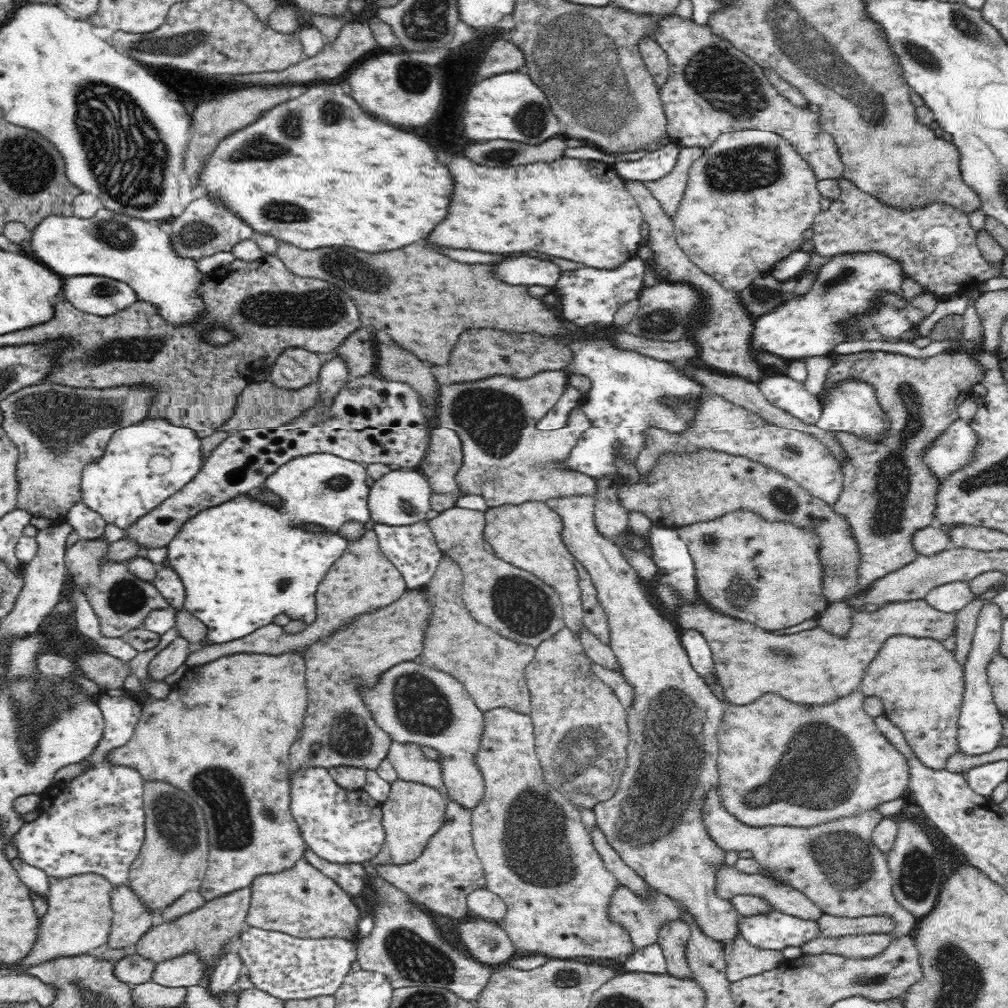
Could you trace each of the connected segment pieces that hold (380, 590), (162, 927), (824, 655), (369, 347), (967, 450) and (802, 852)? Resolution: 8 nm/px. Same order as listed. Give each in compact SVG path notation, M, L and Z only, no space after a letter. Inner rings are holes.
M365 529L360 539L349 542L344 554L332 564L318 585L316 597L316 618L302 632L286 633L284 627L272 622L258 628L254 632L232 642L214 644L214 646L194 646L186 657L185 664L191 667L203 665L218 660L228 654L266 654L278 656L284 652L299 652L306 650L319 641L332 636L336 630L350 624L356 616L380 610L396 602L406 591L407 584L401 572L384 556L376 533Z
M247 887L216 897L206 901L206 905L201 908L188 912L188 914L184 914L184 916L168 922L168 924L155 921L149 931L141 936L141 939L135 944L135 950L132 951L143 956L146 960L158 963L176 958L176 956L186 954L186 952L195 952L201 958L201 962L209 968L206 978L202 978L199 984L199 986L207 989L213 970L212 966L214 966L214 956L220 954L222 948L231 940L238 938L247 926L245 921L250 908L251 892L252 888Z
M926 599L886 603L881 607L876 607L875 610L860 610L858 612L854 612L852 614L852 626L850 626L850 632L848 632L847 636L836 636L835 634L824 630L819 625L813 629L804 630L794 634L775 635L774 633L765 631L763 628L760 628L751 622L738 620L734 617L724 615L714 610L704 601L702 604L686 604L686 606L680 606L680 608L678 608L677 620L678 624L680 624L684 630L698 629L698 631L704 635L704 639L710 646L713 662L715 663L714 669L716 670L717 678L719 678L719 683L721 686L723 686L723 692L725 692L725 698L727 702L737 704L738 706L744 706L744 704L752 704L752 702L754 702L754 700L758 700L760 696L764 696L764 694L771 692L772 694L777 694L784 700L789 700L790 702L799 702L800 704L807 704L807 706L820 706L822 704L830 704L830 702L836 702L838 698L842 698L842 696L846 696L851 692L858 691L862 677L864 676L864 669L870 664L870 662L872 662L872 660L874 660L874 657L876 654L878 654L878 651L884 647L884 644L890 638L892 638L892 636L906 635L913 636L914 638L930 638L940 643L945 642L948 638L951 638L950 636L952 636L956 630L957 613L942 612L938 609L934 609L930 603L926 602Z
M364 327L355 330L334 351L346 363L352 378L356 378L374 372L377 365L375 344L374 333Z
M960 418L952 423L922 454L924 461L930 465L930 471L938 477L938 484L960 467L973 461L975 446L980 442L970 423Z
M716 788L708 792L702 808L706 831L720 848L734 853L751 852L762 873L772 873L774 879L804 893L823 914L850 919L884 916L894 921L890 932L893 938L915 936L918 920L897 903L888 860L871 839L874 827L882 819L882 814L874 809L809 827L752 827L722 807Z

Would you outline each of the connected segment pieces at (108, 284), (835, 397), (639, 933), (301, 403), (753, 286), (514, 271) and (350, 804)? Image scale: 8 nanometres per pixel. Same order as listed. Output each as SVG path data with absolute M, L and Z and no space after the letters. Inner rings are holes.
M106 276L63 278L62 297L78 310L96 316L110 316L137 301L136 291L129 284Z
M851 379L846 383L841 383L838 387L823 389L824 391L818 396L818 400L823 406L823 412L815 425L816 427L830 433L850 432L863 440L873 440L878 444L888 438L890 423L887 420L887 414L878 405L876 393L870 385Z
M620 885L616 888L616 892L612 893L609 903L608 915L610 915L610 921L627 930L629 939L635 946L634 951L656 944L660 930L667 923L671 921L682 922L683 920L683 913L678 902L672 897L657 891L654 891L651 897L640 897L638 893L634 893L630 888Z
M268 379L264 382L250 384L238 396L238 404L234 408L234 414L224 423L220 431L224 433L236 433L244 430L260 429L272 431L278 429L283 424L292 422L300 414L307 414L310 408L317 404L318 394L320 394L320 385L316 382L301 388L300 390L285 390L275 386Z
M812 266L806 268L804 274L790 278L788 281L776 280L769 273L752 280L744 290L739 292L739 297L749 315L758 319L760 316L776 310L778 306L782 306L786 300L808 294L816 276L817 271Z
M534 253L504 257L493 264L493 276L504 284L553 288L560 275L561 270L555 263L538 259Z
M315 767L312 772L293 778L289 811L299 826L308 849L320 859L335 864L361 864L373 860L385 841L381 803L364 790L343 789L333 779L329 769Z

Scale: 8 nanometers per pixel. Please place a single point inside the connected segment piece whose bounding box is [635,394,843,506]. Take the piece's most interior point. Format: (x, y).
(720, 425)

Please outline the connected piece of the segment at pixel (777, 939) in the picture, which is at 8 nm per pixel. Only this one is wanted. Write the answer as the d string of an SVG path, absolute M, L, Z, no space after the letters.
M780 912L742 917L739 932L743 939L760 950L782 950L788 946L804 946L817 934L818 925Z

